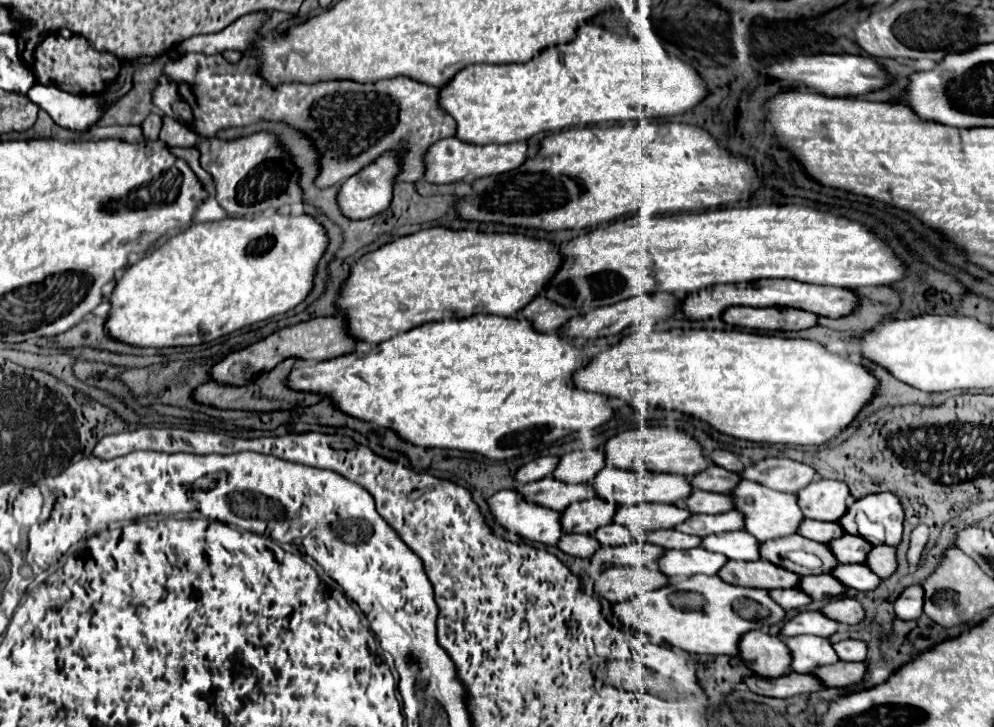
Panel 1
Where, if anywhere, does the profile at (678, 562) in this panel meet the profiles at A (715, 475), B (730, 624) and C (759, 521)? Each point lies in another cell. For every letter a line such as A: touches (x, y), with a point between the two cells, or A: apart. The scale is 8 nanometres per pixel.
A: apart
B: touches (693, 575)
C: apart

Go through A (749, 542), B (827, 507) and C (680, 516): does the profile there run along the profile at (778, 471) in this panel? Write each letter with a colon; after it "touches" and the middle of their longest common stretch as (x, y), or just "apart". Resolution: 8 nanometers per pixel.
A: apart
B: touches (808, 484)
C: apart

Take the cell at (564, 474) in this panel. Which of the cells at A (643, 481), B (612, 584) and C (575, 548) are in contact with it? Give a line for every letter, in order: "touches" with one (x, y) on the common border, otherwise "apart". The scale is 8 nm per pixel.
A: touches (596, 473)
B: apart
C: apart

